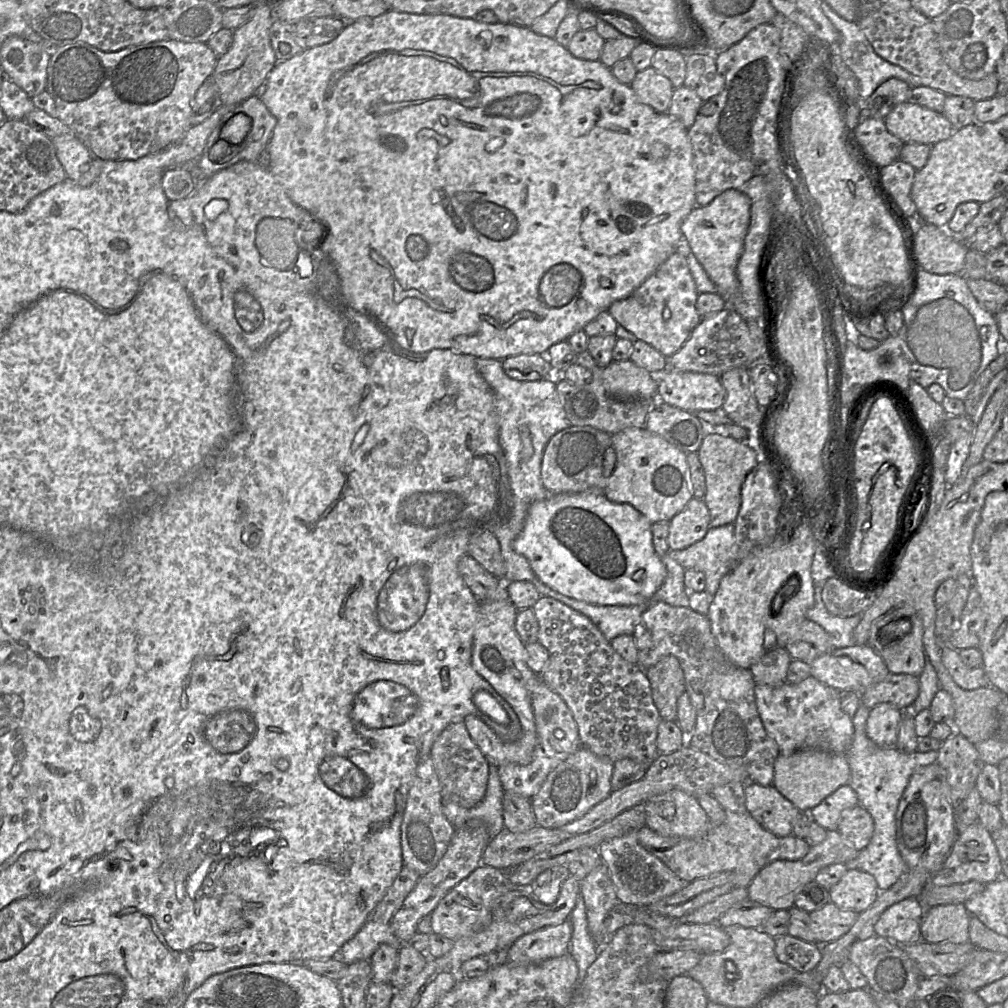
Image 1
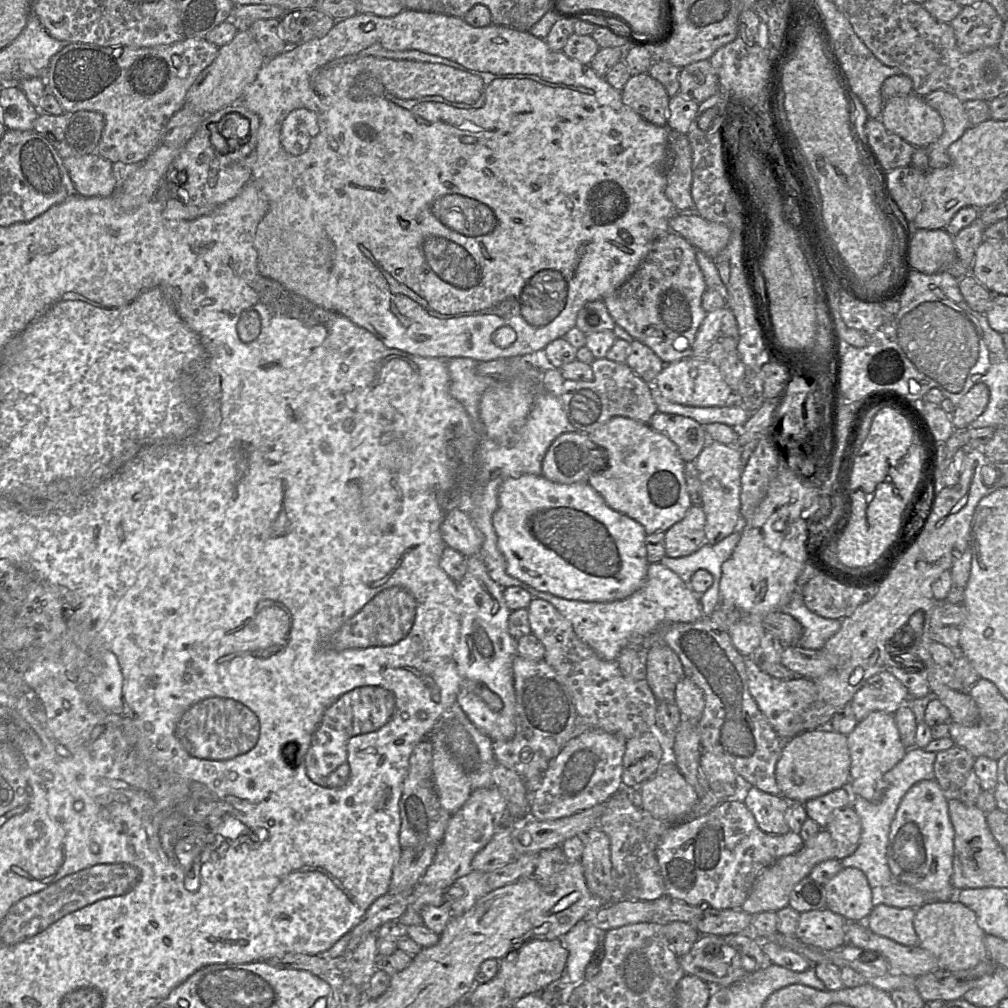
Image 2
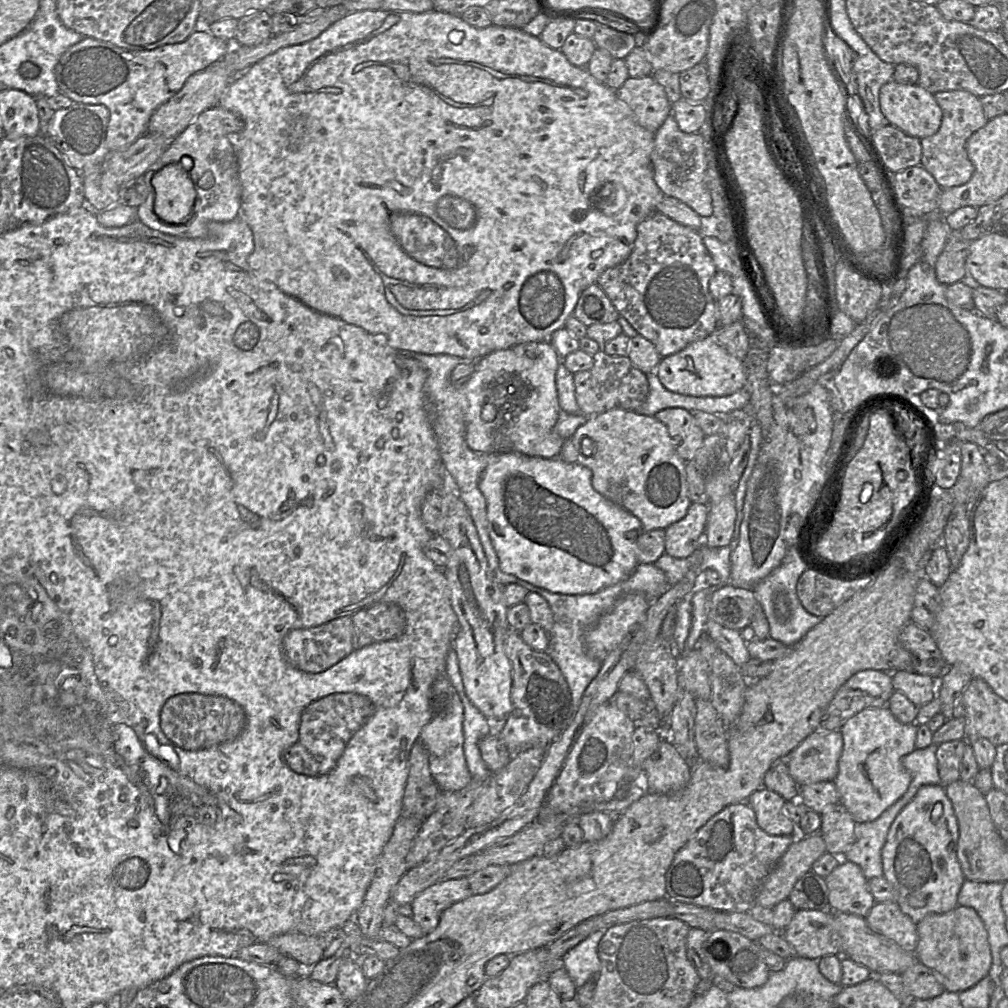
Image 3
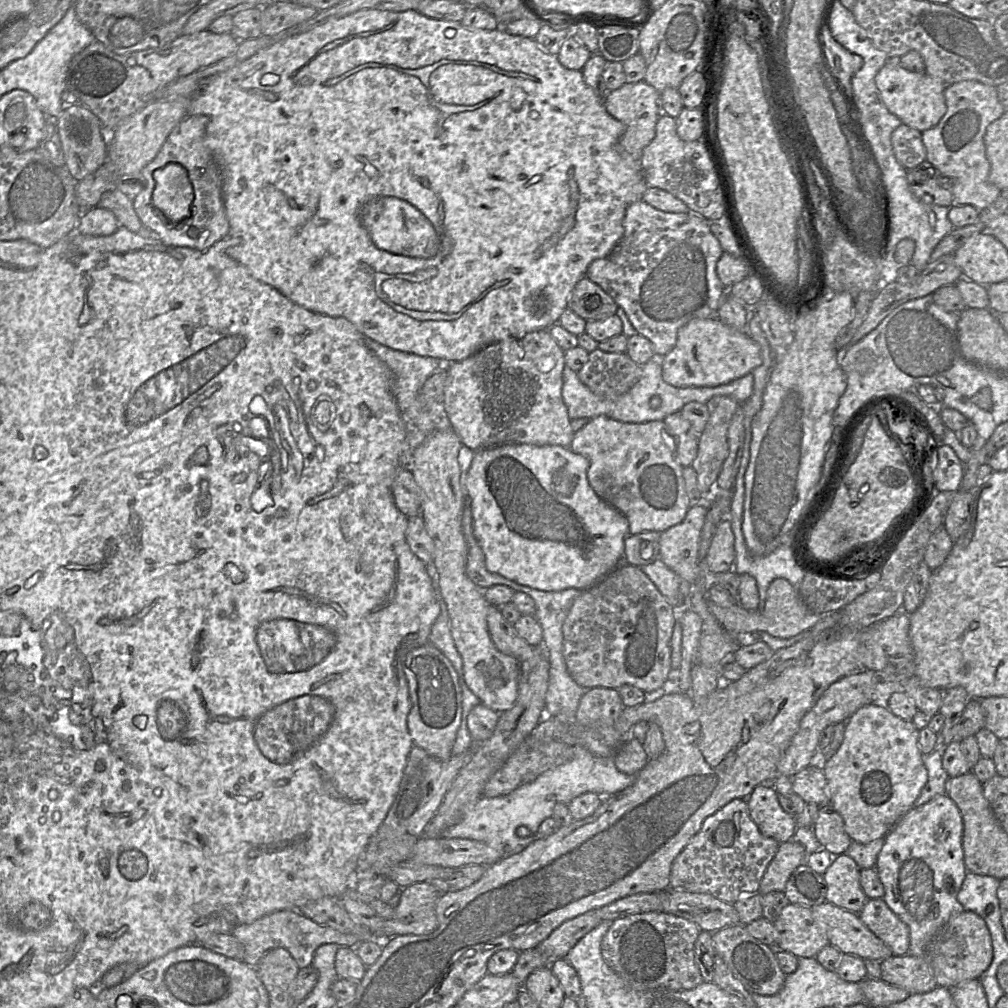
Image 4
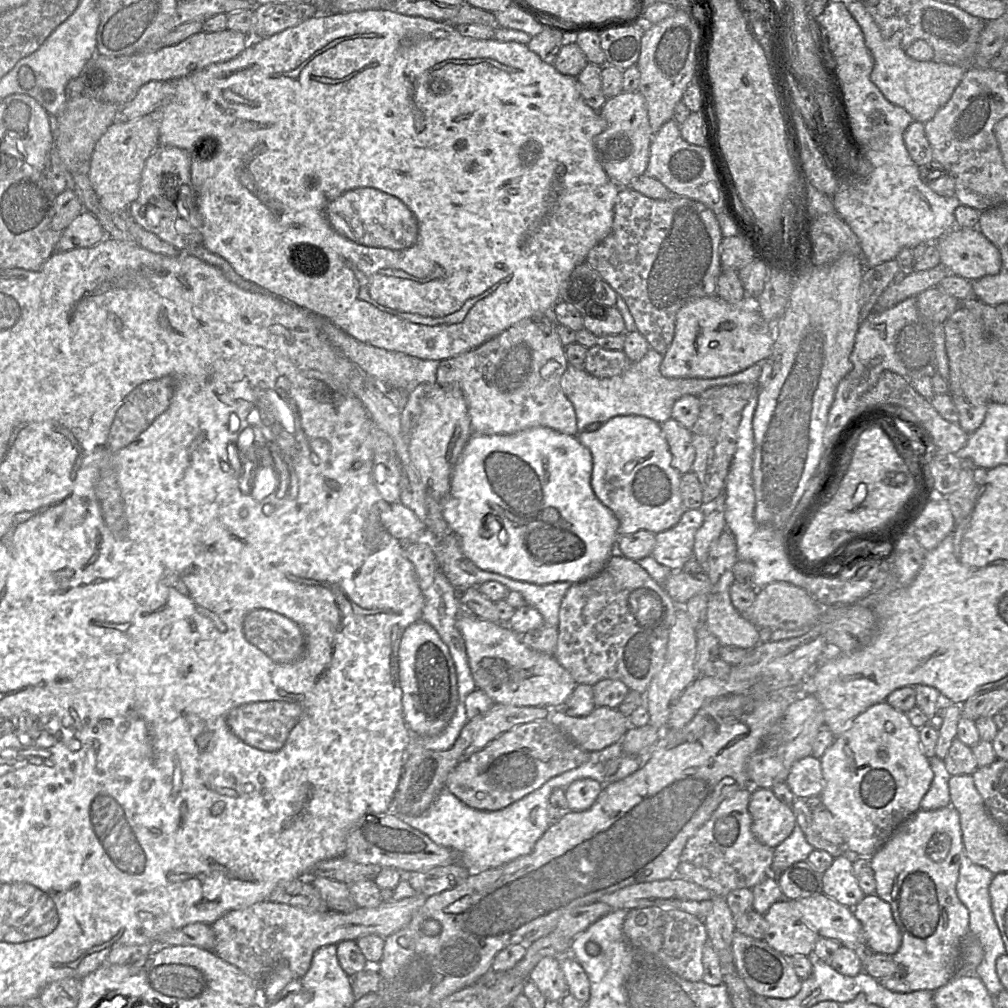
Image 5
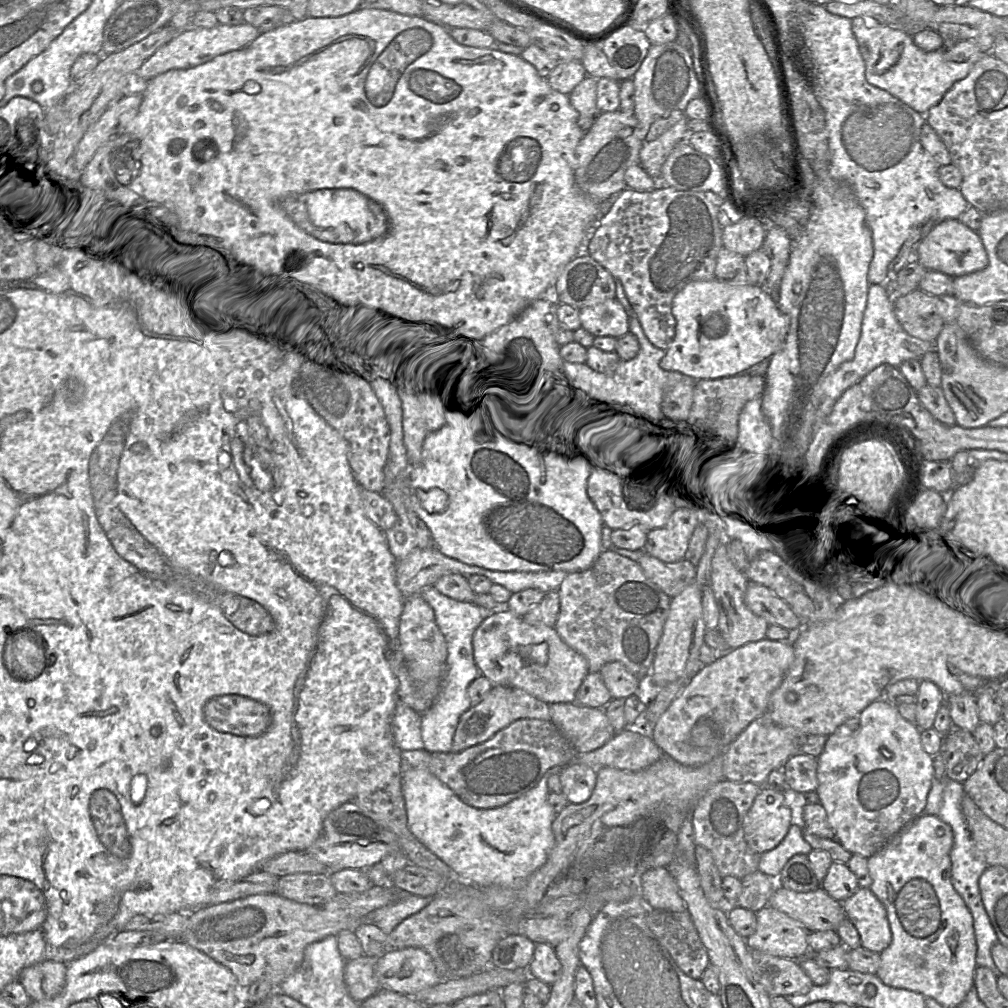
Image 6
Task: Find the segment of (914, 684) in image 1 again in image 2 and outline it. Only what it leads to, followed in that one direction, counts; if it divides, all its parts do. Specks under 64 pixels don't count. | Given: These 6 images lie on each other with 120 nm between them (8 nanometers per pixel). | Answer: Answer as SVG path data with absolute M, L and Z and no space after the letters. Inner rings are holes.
M884 670L866 681L854 694L850 705L859 721L876 710L894 714L909 698L909 692L901 681Z

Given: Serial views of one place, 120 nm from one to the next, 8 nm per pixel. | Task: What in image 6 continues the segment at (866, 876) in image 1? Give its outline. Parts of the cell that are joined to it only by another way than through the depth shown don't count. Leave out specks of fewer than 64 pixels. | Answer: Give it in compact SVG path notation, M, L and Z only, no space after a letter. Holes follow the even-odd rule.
M832 861L820 886L830 897L841 903L860 887L856 875L849 869L847 863L835 861Z

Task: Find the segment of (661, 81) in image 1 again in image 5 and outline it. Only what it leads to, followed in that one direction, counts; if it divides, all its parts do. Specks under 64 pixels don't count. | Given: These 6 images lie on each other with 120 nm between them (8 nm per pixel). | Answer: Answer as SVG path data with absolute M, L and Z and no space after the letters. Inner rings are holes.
M621 92L602 106L599 114L607 122L606 129L594 138L597 158L608 177L619 186L627 187L635 178L645 174L653 133L649 124L643 95Z

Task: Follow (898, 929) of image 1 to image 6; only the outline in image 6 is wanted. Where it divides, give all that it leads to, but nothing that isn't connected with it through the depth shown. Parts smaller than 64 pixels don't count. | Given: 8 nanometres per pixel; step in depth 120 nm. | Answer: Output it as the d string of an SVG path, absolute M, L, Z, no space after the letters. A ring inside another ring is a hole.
M859 887L842 906L859 933L861 947L881 953L890 945L892 934L886 909L870 888Z

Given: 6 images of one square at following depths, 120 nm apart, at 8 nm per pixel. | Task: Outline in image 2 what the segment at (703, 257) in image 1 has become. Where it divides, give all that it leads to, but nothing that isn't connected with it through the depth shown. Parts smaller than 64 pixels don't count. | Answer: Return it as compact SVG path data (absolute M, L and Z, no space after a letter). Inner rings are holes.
M677 212L670 221L670 231L690 242L696 250L702 250L716 258L727 246L730 229L722 223L707 220L697 213Z

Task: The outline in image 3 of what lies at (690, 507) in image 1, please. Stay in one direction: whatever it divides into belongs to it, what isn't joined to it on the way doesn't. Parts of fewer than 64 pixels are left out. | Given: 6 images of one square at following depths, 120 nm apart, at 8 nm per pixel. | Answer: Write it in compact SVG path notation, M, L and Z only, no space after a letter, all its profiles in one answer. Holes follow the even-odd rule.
M691 503L685 516L665 529L665 553L687 558L703 544L709 507Z

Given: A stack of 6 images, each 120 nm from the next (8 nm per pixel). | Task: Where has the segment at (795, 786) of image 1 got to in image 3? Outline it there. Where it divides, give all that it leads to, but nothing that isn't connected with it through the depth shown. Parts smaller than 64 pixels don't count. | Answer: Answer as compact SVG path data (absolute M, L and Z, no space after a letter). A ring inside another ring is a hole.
M840 730L814 732L806 737L786 758L789 773L797 785L833 781L838 774L843 749Z

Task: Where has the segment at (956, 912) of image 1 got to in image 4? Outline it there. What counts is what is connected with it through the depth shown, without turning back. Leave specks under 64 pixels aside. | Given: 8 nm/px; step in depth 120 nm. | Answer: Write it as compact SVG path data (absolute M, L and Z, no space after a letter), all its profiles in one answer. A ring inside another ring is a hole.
M968 910L953 915L928 945L926 959L938 986L951 988L979 978L993 959L992 940L985 921L978 914Z

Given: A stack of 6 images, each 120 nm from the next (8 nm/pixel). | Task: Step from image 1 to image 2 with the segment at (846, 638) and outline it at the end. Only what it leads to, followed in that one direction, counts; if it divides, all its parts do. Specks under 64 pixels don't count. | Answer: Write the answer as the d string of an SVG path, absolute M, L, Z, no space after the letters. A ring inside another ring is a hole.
M807 562L796 581L789 603L781 610L794 617L803 628L799 646L808 649L823 649L825 643L841 627L842 619L826 618L810 611L803 599L805 584L817 574L817 571Z

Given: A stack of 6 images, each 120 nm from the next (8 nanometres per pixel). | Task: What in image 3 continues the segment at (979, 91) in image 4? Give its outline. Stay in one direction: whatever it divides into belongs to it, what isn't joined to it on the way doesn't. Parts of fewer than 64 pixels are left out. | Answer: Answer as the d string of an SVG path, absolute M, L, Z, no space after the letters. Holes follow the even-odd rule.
M964 90L942 91L934 94L942 110L939 130L921 139L921 165L930 172L942 189L966 184L974 173L974 165L968 157L965 145L969 137L989 121L983 111L980 98Z

